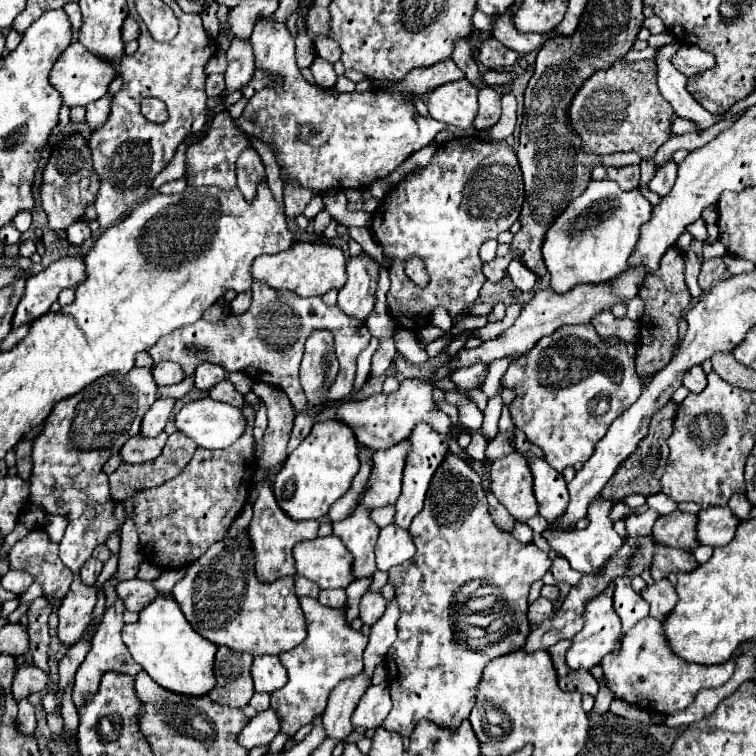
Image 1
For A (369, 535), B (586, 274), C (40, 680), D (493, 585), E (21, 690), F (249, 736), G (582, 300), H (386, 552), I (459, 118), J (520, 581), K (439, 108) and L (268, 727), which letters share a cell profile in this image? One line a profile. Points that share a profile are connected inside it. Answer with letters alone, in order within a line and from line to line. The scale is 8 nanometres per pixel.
A
B
C E
D J
F L
G
H
I K

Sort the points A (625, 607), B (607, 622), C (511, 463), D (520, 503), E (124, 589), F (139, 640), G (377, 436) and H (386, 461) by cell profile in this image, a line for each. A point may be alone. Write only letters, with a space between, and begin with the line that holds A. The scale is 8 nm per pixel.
A
B
C D
E
F
G
H

